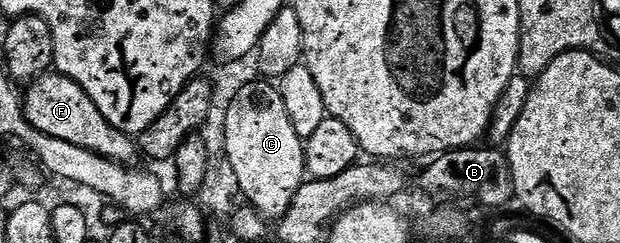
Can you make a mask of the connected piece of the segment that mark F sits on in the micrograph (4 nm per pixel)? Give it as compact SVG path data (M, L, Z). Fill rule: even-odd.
M52 70L45 76L36 76L25 89L27 93L21 96L24 118L42 134L73 143L117 164L131 166L136 163L135 159L140 159L138 143L128 133L113 127L77 82Z

